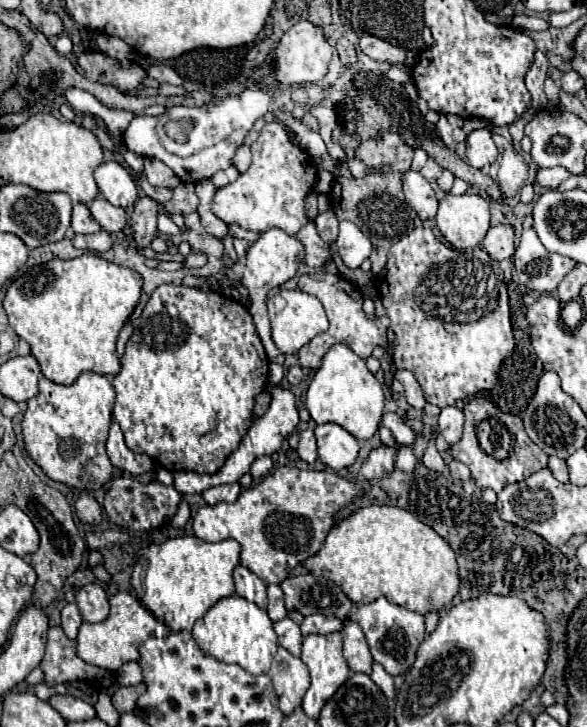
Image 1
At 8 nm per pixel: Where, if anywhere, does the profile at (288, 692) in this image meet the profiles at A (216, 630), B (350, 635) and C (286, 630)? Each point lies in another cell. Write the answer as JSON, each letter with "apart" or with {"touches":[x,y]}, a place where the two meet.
{"A":{"touches":[273,659]},"B":"apart","C":{"touches":[289,651]}}

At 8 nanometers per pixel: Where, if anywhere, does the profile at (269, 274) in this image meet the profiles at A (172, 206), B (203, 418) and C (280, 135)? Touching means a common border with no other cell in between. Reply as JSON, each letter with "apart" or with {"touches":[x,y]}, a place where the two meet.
{"A":"apart","B":{"touches":[258,334]},"C":{"touches":[278,228]}}

